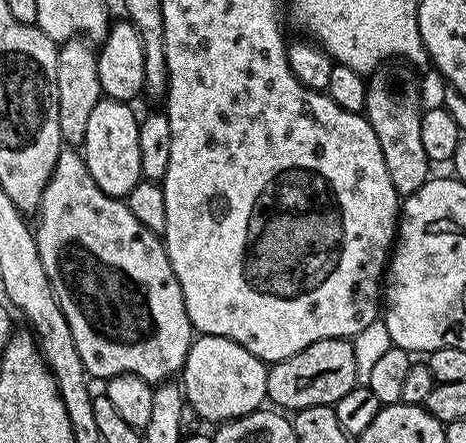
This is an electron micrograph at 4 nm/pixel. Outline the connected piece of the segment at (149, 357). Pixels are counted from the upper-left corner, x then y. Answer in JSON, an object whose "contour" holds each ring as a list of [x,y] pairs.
{"contour":[[[64,148],[58,154],[52,176],[42,193],[36,217],[38,217],[38,226],[36,222],[33,232],[36,248],[40,252],[40,264],[44,264],[44,272],[48,272],[48,280],[52,284],[52,292],[56,292],[60,312],[64,312],[64,320],[68,320],[68,328],[72,328],[72,340],[76,340],[76,352],[80,352],[80,360],[84,364],[87,375],[94,380],[97,378],[109,380],[121,374],[135,374],[140,376],[140,380],[151,384],[161,384],[173,379],[186,362],[196,331],[194,325],[188,320],[188,308],[184,308],[184,292],[180,288],[180,280],[176,280],[176,272],[172,272],[165,241],[148,228],[144,228],[144,224],[140,224],[140,220],[132,216],[123,199],[108,196],[94,183],[86,167],[85,157],[74,148]]]}

